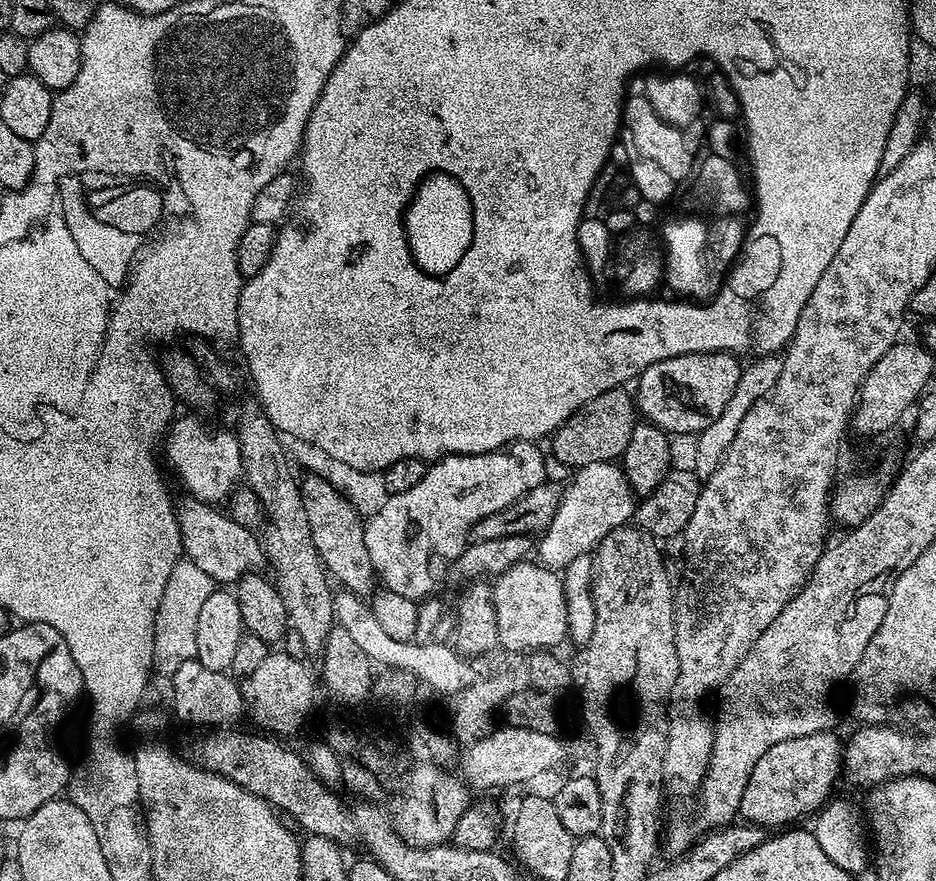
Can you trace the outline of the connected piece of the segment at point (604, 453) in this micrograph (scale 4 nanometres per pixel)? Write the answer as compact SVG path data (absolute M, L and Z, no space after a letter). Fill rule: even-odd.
M624 386L611 388L606 390L606 394L598 394L598 398L586 402L586 406L579 408L563 426L552 433L552 452L557 462L565 464L569 470L590 466L590 462L619 461L637 423L638 413L633 393Z

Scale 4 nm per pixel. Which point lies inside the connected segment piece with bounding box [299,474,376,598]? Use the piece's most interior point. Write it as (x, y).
(337, 528)

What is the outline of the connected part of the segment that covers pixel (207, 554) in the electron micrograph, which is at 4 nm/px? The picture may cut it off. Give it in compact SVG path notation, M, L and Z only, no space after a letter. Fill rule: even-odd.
M184 498L181 504L179 502L175 511L183 555L217 585L235 585L243 576L265 567L266 557L261 537L253 529L238 526L238 522L234 522L227 511L205 504L203 500L191 498Z

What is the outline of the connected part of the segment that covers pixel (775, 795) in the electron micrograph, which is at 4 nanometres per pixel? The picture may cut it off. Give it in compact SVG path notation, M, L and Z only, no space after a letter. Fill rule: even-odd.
M832 730L819 732L770 746L770 750L762 754L758 766L754 766L750 782L746 782L746 794L742 794L739 815L747 823L772 830L775 824L788 826L791 825L788 824L791 820L800 820L810 814L812 816L822 809L833 795L832 787L835 786L836 779L839 781L842 776L842 740L834 733Z

